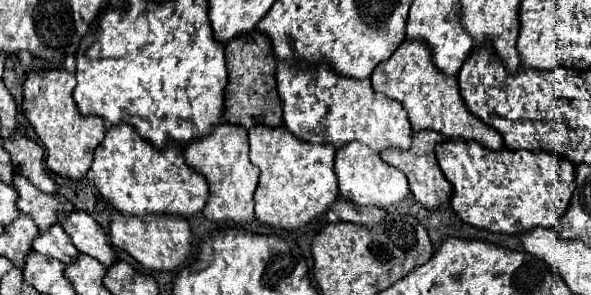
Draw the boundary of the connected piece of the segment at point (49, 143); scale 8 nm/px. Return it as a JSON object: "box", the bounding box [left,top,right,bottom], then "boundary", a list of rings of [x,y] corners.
{"box":[22,68,106,180],"boundary":[[[64,68],[58,70],[46,70],[46,72],[32,72],[28,76],[28,80],[24,82],[24,102],[22,102],[22,114],[24,118],[32,124],[34,132],[38,134],[40,142],[46,148],[46,166],[48,170],[52,170],[54,174],[62,176],[62,178],[70,178],[70,180],[82,180],[86,176],[86,172],[90,170],[92,164],[92,152],[98,148],[98,144],[102,144],[104,134],[106,134],[106,126],[104,120],[98,116],[80,116],[80,112],[76,110],[76,102],[74,102],[74,92],[76,88],[76,76],[66,72]]]}

